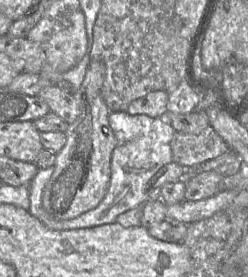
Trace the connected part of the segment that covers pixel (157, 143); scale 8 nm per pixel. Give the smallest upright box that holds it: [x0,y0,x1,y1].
[29,111,176,229]

